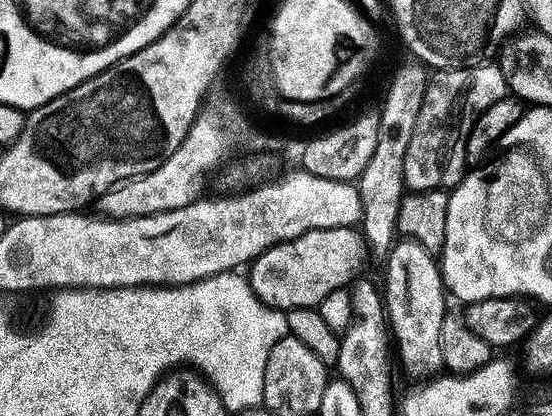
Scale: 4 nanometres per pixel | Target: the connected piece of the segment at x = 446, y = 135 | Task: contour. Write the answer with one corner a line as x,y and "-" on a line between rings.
487,64
437,71
430,76
423,111
419,111
419,123
415,123
415,135
411,135
411,147
407,147
405,187
408,192
452,191
465,177
470,164
469,140
477,121
491,111
495,103
510,96
509,84
500,64

